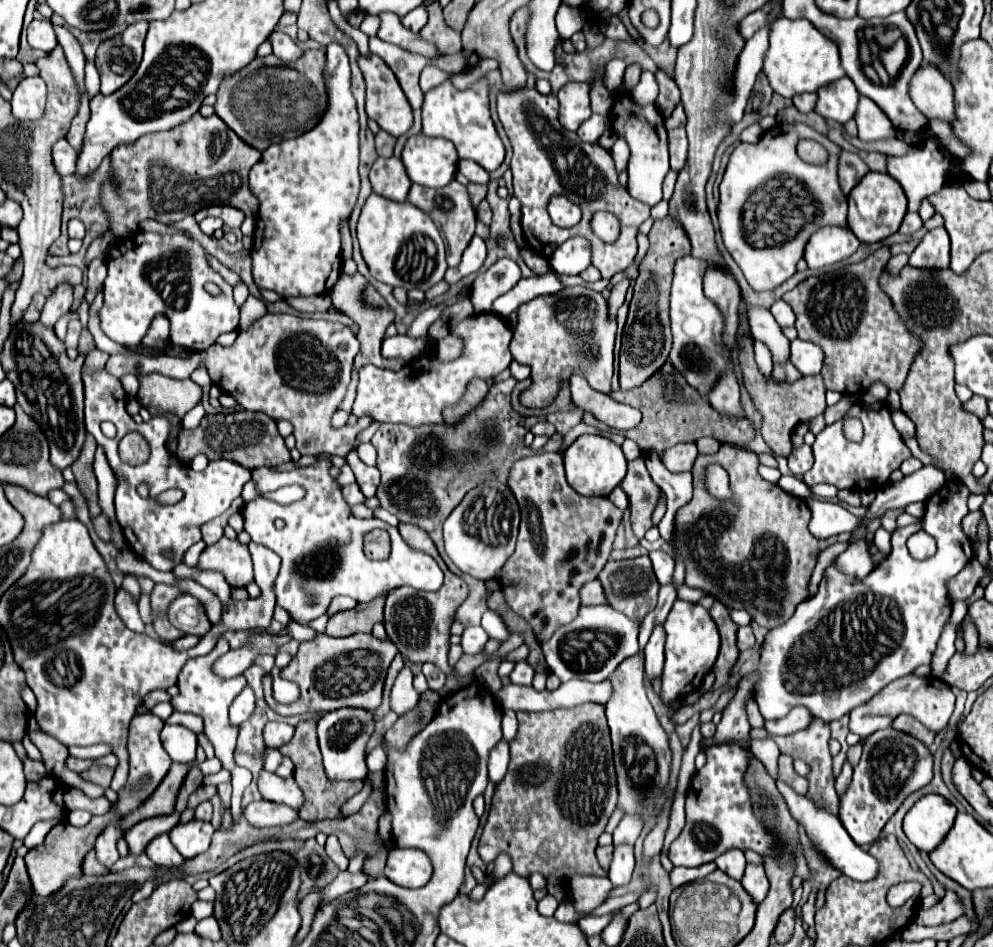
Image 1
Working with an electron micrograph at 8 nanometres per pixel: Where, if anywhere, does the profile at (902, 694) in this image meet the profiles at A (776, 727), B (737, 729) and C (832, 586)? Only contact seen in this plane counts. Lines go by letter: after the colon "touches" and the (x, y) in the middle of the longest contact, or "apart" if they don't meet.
A: apart
B: apart
C: touches (879, 692)

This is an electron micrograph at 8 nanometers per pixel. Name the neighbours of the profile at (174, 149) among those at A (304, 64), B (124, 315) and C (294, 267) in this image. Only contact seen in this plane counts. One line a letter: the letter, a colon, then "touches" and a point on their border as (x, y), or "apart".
A: touches (236, 133)
B: touches (128, 235)
C: touches (249, 188)

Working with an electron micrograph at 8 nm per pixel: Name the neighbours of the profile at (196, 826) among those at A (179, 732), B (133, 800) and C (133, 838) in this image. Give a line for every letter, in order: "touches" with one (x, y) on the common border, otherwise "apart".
A: apart
B: apart
C: touches (173, 827)

